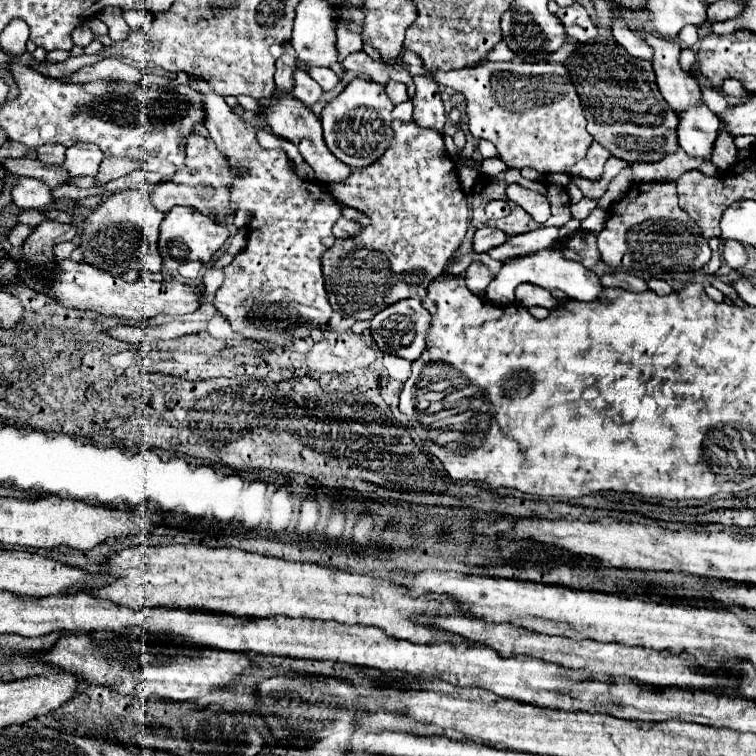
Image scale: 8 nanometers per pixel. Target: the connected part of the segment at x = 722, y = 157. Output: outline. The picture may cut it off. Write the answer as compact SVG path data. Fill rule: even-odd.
M719 133L719 137L715 139L715 143L713 143L713 153L711 153L711 161L715 163L715 165L719 165L719 167L723 167L723 171L725 169L729 169L735 161L737 161L737 147L735 147L735 143L733 143L733 137L727 133Z

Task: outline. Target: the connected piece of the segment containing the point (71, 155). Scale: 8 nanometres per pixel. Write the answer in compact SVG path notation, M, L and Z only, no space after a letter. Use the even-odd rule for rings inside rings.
M73 145L67 149L63 169L69 173L69 179L75 177L95 177L103 159L103 153L95 145Z

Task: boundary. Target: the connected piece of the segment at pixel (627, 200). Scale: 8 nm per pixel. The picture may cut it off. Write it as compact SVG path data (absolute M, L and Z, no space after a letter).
M675 181L669 183L633 183L627 191L625 197L621 197L621 201L617 205L613 205L613 209L609 211L609 219L607 219L607 211L597 207L589 217L585 217L581 221L583 231L591 231L591 233L599 233L605 225L605 229L597 235L597 245L601 251L601 259L615 271L629 271L641 279L651 279L651 275L659 275L659 273L667 273L667 271L697 271L701 267L705 267L711 259L711 249L707 245L707 239L701 237L701 231L697 229L697 225L693 223L693 219L677 205L677 191L675 191Z

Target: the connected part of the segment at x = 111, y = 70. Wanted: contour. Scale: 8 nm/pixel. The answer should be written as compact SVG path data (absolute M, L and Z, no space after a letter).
M103 59L95 65L89 65L85 69L79 69L77 73L69 77L61 77L59 81L65 83L89 83L89 81L125 81L125 83L137 83L139 73L133 65L121 61L121 59Z

